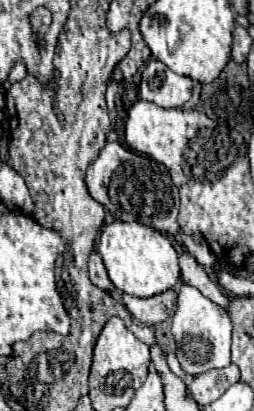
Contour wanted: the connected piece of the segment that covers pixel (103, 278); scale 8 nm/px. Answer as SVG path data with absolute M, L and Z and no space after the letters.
M95 251L89 257L89 279L91 279L93 285L97 285L103 291L113 291L115 289L113 283L111 283L111 279L109 279L109 275L107 275L107 269L103 265L101 255L95 253Z

